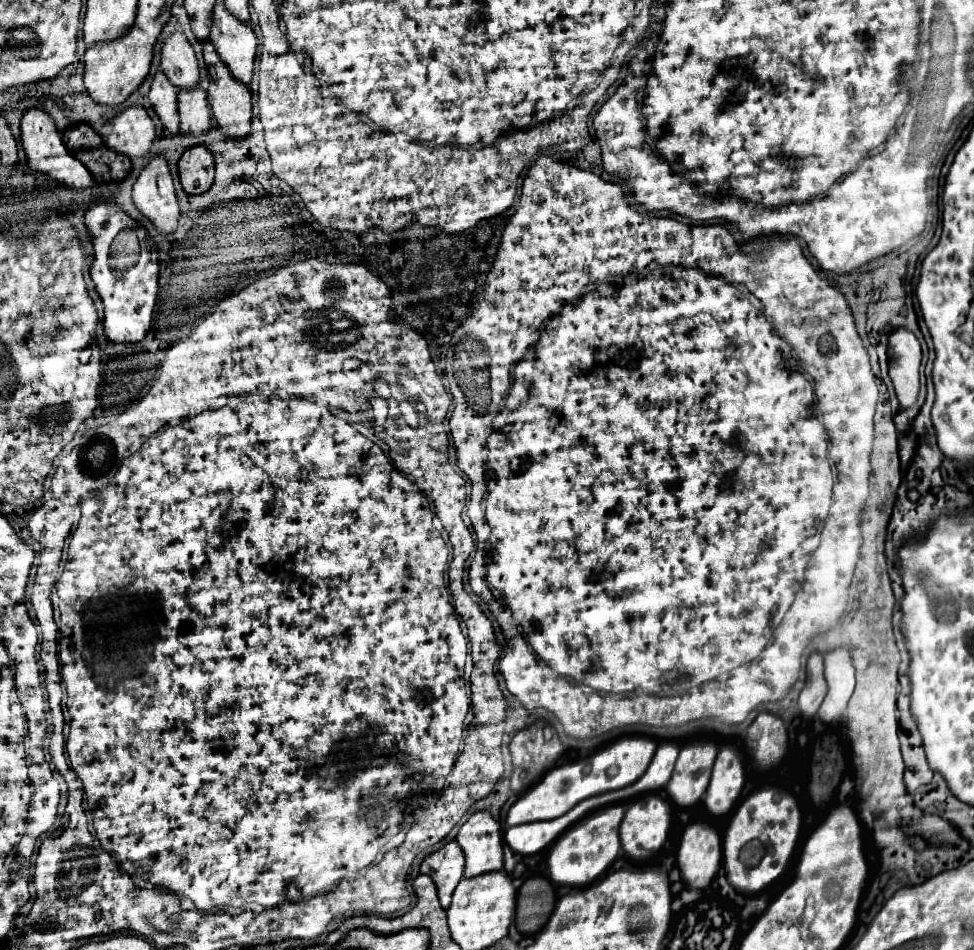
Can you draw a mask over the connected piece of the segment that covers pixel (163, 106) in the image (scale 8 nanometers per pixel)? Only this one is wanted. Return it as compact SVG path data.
M157 73L151 85L149 103L163 121L163 125L171 131L171 135L179 133L179 115L177 115L177 91L169 83L163 73Z

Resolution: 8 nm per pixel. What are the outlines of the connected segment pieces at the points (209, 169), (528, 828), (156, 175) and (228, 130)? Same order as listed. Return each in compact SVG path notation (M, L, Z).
M191 147L183 153L179 161L179 179L187 195L197 195L207 191L213 183L213 155L207 147Z
M581 801L579 805L575 805L569 813L565 813L559 819L509 827L505 831L505 841L519 855L539 853L549 843L553 843L561 835L561 831L565 831L565 827L571 827L573 823L577 823L577 819L583 819L585 815L589 815L595 809L599 809L599 805L583 805L583 801Z
M155 157L133 185L133 203L161 233L171 235L177 229L179 205L173 179L163 157Z
M209 41L203 43L203 55L205 55L207 71L211 75L209 89L207 89L207 101L211 105L217 127L221 127L225 131L225 135L229 135L229 139L245 139L245 135L251 133L251 91L249 91L249 87L241 85L239 81L235 81L231 77L229 69L223 65L223 61L219 59L219 55L215 53L215 49Z

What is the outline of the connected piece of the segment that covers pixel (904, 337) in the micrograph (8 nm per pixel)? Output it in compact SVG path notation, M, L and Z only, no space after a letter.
M899 327L889 335L889 377L903 409L911 407L919 395L921 343L913 331Z

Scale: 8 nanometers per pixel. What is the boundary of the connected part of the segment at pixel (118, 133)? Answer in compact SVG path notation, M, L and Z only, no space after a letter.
M129 107L99 131L105 145L129 159L145 157L155 141L155 125L143 107Z

